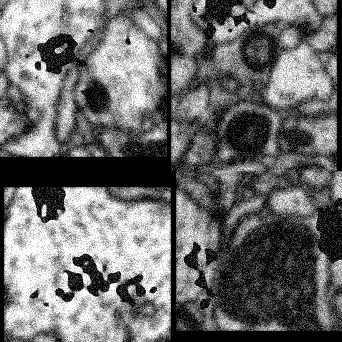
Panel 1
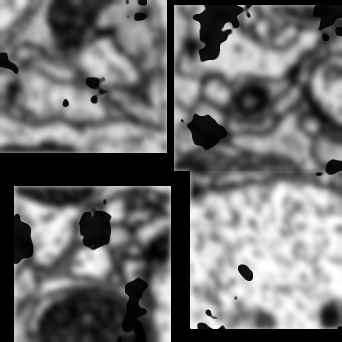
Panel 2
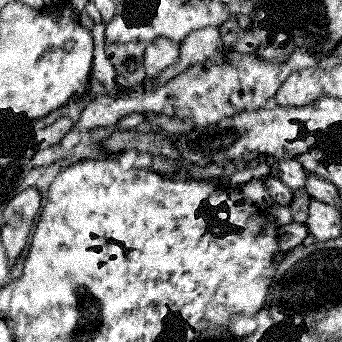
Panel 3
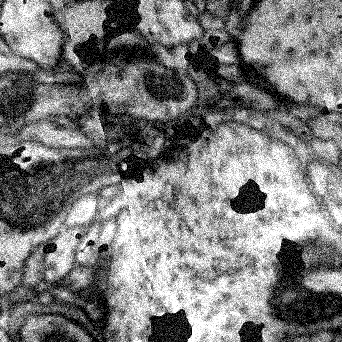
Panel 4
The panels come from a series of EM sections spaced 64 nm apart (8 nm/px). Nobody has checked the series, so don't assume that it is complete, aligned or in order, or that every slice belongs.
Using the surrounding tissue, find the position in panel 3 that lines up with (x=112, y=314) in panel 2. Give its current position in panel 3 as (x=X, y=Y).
(x=310, y=267)

